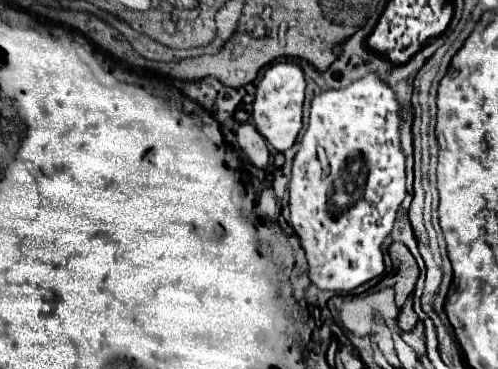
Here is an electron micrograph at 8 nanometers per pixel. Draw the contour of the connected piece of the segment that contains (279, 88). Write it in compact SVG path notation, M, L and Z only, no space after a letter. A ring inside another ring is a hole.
M289 61L273 63L267 67L263 79L257 85L255 99L253 99L253 119L257 131L277 149L285 151L289 149L301 131L301 109L303 109L303 99L305 99L305 77L301 67Z

